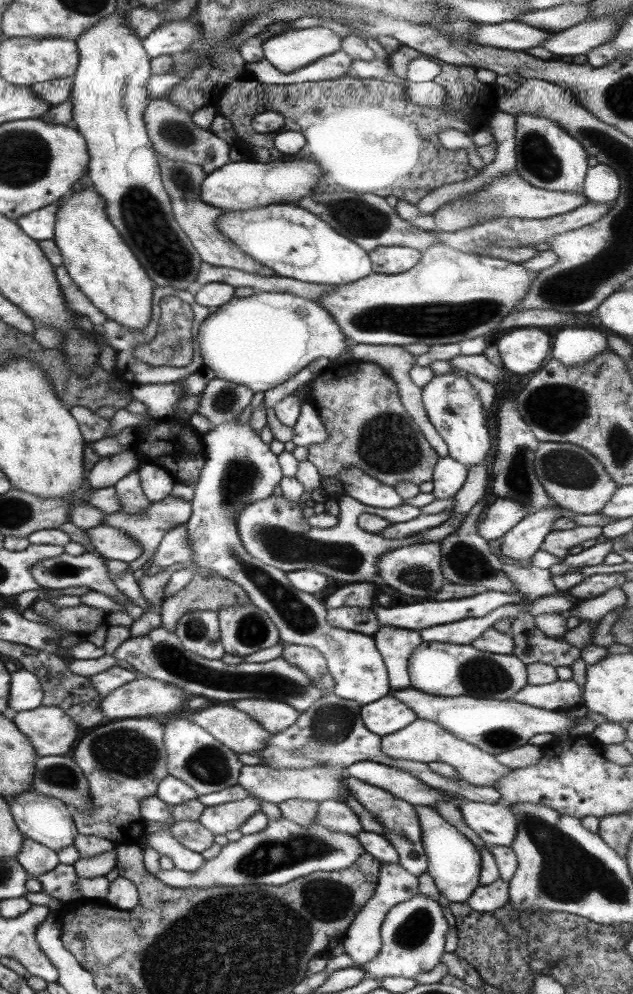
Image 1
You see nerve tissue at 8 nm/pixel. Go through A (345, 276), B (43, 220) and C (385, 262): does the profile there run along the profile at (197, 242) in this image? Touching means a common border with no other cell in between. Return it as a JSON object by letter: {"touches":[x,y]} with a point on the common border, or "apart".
{"A":{"touches":[239,247]},"B":"apart","C":"apart"}

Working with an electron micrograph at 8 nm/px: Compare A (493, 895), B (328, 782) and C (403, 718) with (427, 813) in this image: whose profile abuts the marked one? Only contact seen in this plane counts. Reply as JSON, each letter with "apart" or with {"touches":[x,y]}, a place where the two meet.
{"A":{"touches":[470,893]},"B":"apart","C":"apart"}

